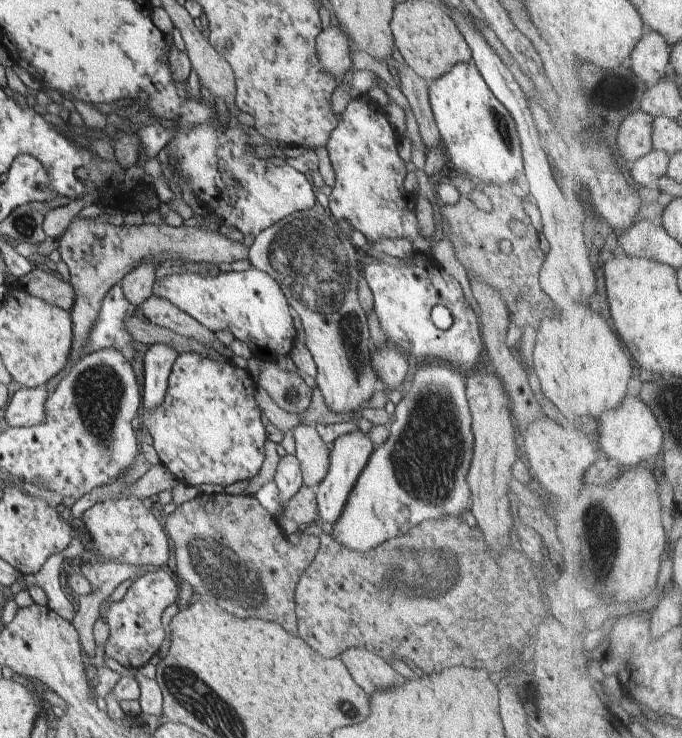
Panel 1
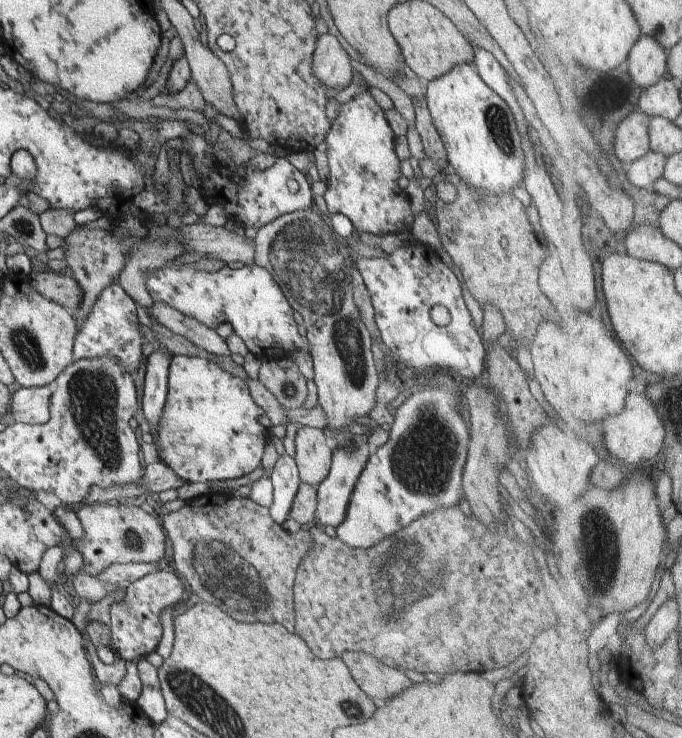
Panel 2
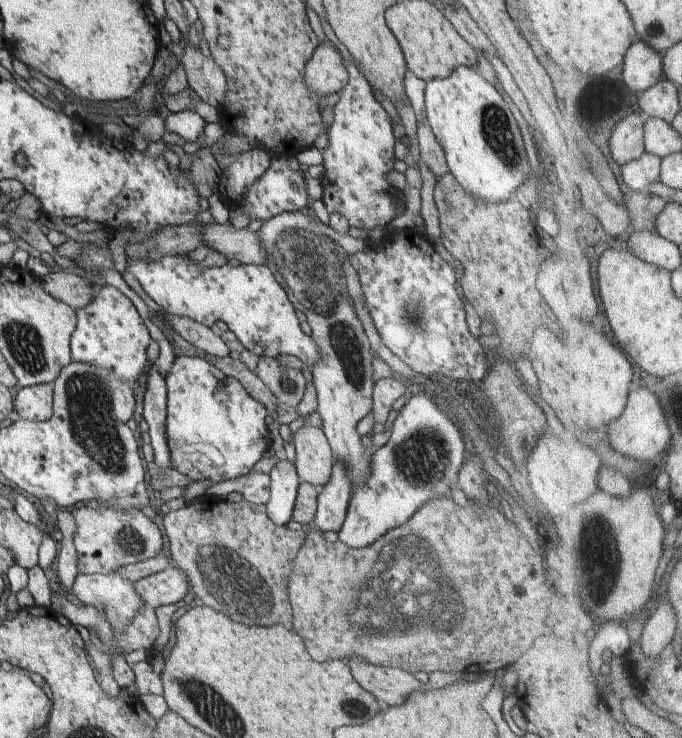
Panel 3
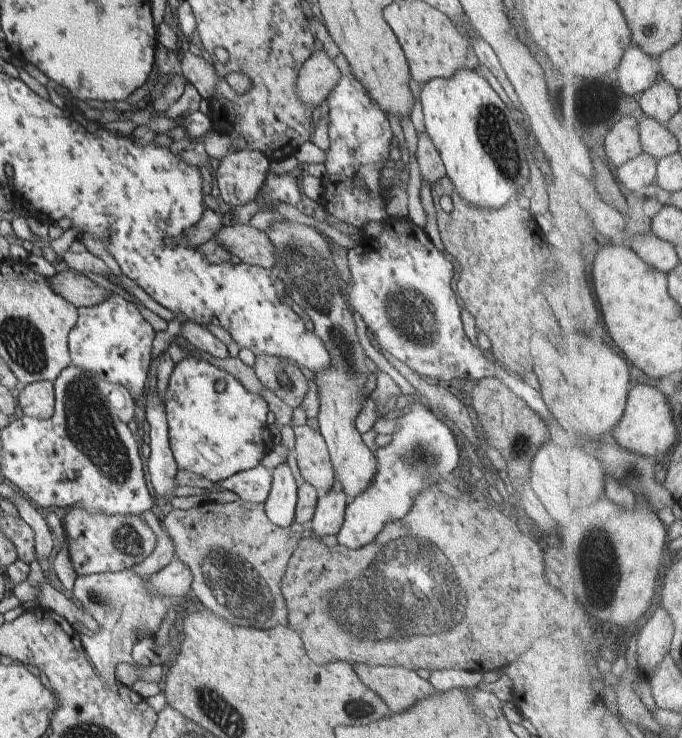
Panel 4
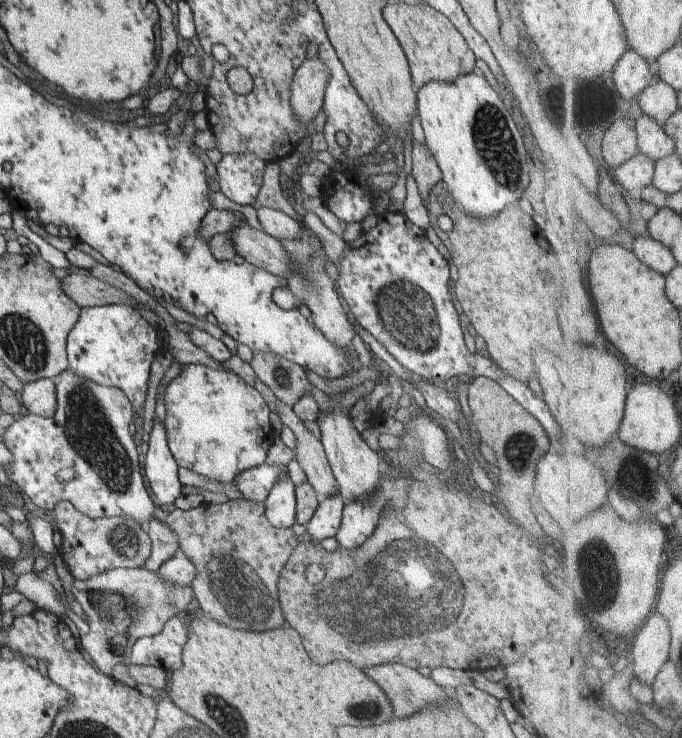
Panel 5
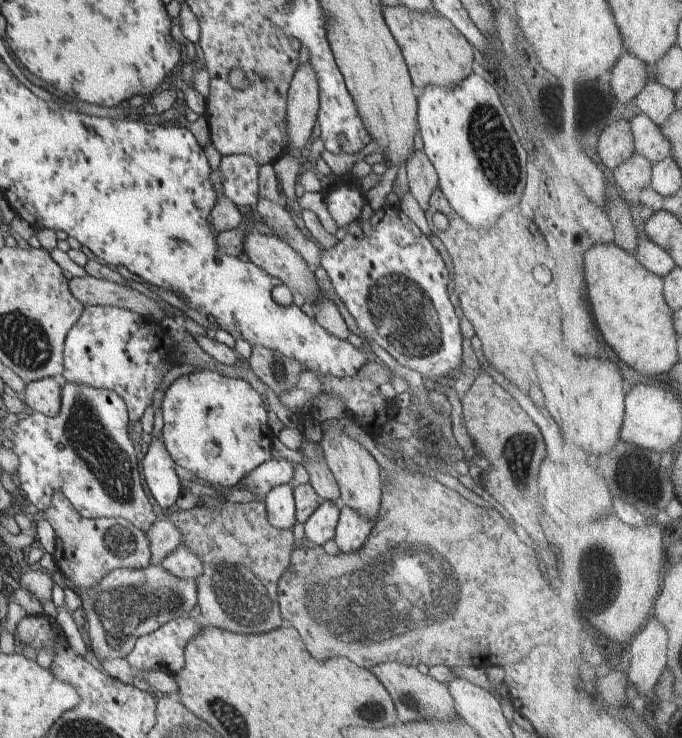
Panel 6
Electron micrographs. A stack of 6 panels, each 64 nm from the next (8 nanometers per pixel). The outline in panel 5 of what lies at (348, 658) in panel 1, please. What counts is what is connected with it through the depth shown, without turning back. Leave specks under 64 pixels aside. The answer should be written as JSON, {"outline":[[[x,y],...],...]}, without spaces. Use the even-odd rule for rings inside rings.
{"outline":[[[384,663],[382,665],[364,667],[362,670],[387,696],[393,710],[393,716],[396,718],[406,718],[413,715],[430,703],[441,705],[448,699],[448,694],[450,693],[449,690],[436,684],[432,678],[422,676],[416,669],[410,669],[402,663]]]}

